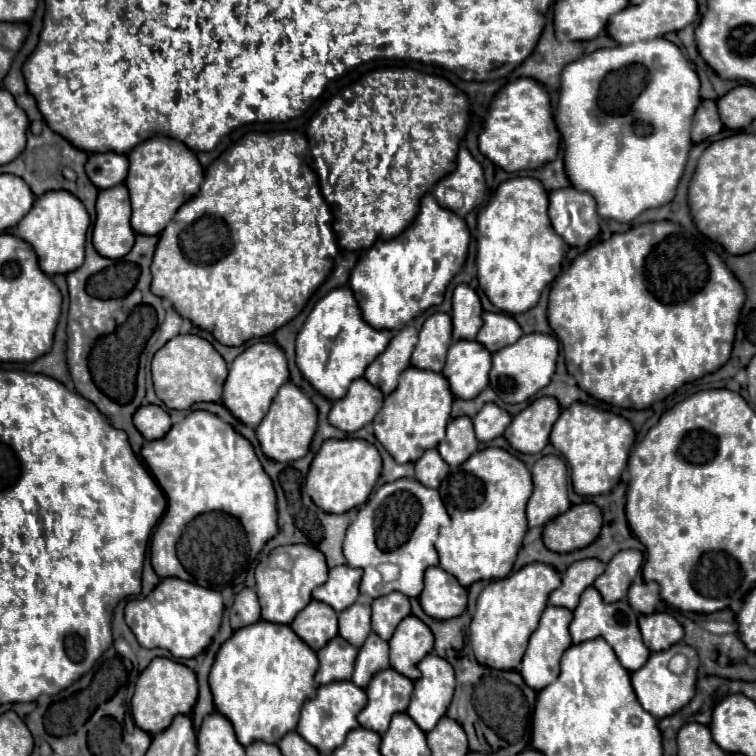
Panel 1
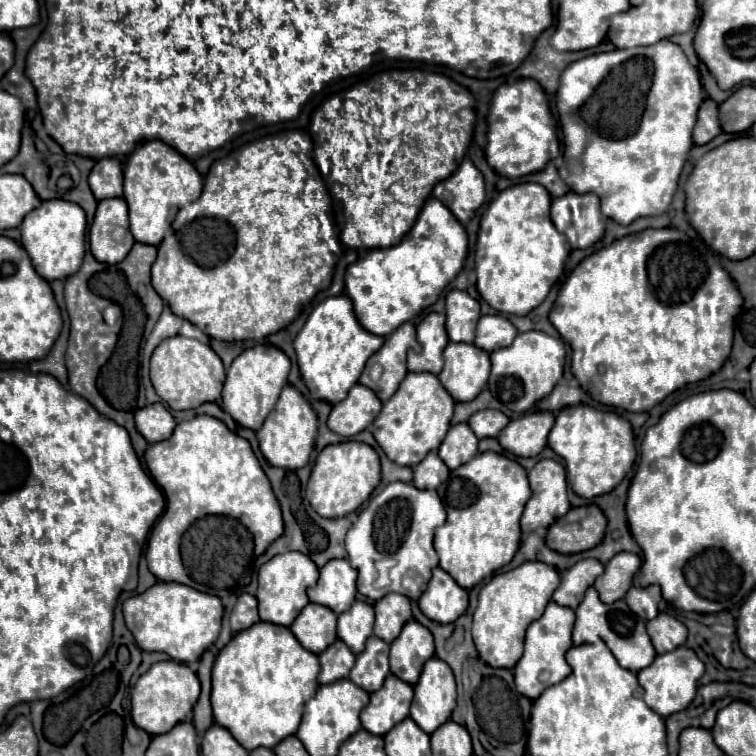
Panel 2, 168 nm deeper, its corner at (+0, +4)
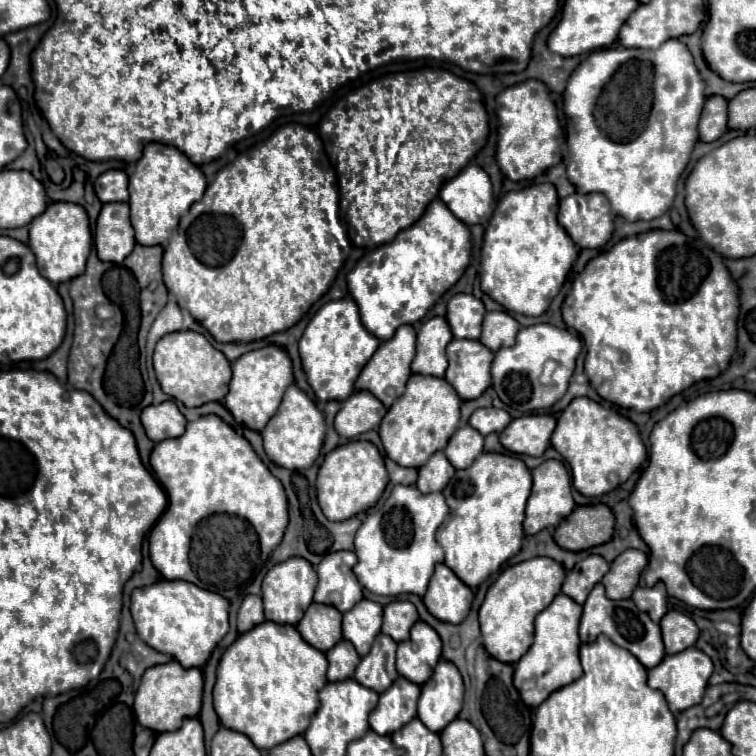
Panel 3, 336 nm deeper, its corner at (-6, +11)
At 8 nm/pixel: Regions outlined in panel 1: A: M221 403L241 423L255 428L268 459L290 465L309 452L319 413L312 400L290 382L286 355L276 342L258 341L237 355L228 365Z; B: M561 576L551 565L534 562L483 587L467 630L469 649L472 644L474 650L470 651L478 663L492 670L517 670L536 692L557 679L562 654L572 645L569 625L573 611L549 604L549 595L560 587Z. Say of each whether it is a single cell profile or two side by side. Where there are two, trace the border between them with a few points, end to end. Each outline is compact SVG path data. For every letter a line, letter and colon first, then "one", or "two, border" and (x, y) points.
A: two, border (289, 380), (277, 391), (264, 416), (255, 427)
B: two, border (548, 603), (541, 613), (537, 626), (529, 635), (520, 661), (521, 666), (518, 670)

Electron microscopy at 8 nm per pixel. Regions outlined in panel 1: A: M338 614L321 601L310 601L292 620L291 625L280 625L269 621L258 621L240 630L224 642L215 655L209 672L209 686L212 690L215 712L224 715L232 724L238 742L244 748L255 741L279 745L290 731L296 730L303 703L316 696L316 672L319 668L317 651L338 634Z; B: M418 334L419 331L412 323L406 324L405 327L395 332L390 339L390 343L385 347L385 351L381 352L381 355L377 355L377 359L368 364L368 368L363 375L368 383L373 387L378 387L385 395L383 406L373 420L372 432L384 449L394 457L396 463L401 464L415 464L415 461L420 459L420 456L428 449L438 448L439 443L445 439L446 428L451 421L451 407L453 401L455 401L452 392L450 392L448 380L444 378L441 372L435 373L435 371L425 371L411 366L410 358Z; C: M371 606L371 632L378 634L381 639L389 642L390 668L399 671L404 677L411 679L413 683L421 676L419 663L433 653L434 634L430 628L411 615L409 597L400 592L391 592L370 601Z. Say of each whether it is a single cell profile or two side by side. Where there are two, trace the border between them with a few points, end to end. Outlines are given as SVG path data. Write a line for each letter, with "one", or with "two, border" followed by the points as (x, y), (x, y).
A: two, border (289, 625), (302, 639), (316, 652)
B: two, border (410, 366), (398, 377), (397, 386), (385, 396)
C: two, border (410, 614), (395, 627), (389, 641)

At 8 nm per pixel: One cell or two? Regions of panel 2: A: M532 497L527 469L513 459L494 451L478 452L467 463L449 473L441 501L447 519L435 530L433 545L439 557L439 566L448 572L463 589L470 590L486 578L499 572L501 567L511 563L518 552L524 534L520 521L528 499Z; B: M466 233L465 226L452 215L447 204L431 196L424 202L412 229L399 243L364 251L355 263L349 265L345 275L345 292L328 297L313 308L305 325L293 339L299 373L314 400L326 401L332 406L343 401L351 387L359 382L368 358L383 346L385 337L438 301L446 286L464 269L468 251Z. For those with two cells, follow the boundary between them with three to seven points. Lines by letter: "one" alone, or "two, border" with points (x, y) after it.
A: one
B: two, border (345, 292), (351, 301), (352, 310), (359, 324), (366, 330), (384, 337)

